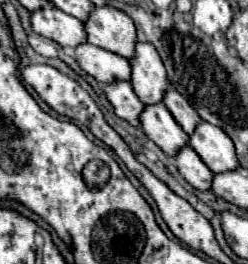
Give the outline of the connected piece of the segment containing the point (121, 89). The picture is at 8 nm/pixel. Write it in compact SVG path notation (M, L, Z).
M118 81L106 85L104 91L114 107L114 113L130 125L140 127L140 109L144 109L144 103L136 97L136 93L132 93L132 85L128 85L128 81Z

